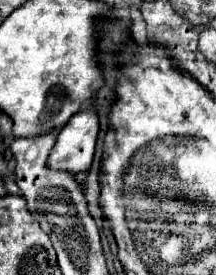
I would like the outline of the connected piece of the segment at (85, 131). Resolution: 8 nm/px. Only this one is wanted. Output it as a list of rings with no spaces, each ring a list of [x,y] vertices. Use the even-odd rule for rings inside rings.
[[[86,108],[58,132],[56,144],[46,160],[46,166],[62,172],[86,172],[92,164],[98,136],[98,116],[94,108]]]

